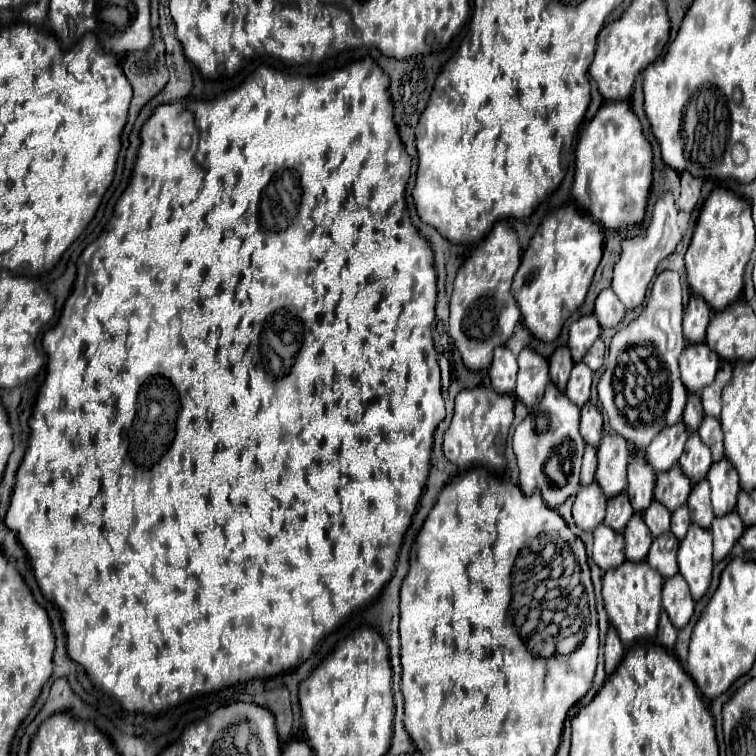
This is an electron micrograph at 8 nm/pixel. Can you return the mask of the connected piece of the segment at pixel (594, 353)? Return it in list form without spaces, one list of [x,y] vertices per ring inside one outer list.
[[[598,339],[592,347],[590,347],[590,351],[586,353],[586,357],[584,357],[584,363],[592,369],[592,371],[598,371],[602,365],[604,365],[604,359],[606,359],[606,349],[604,349],[604,341],[602,339]]]

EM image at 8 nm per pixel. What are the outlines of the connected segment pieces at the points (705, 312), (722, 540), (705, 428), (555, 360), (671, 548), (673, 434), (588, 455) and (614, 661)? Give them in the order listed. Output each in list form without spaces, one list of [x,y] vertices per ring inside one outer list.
[[[692,295],[684,313],[684,337],[688,343],[702,343],[706,337],[706,327],[710,323],[710,307],[704,299]]]
[[[732,511],[732,513],[726,513],[724,517],[716,517],[712,521],[710,531],[714,535],[714,561],[718,563],[730,553],[734,543],[740,539],[740,535],[744,531],[744,523],[742,523],[740,515],[736,511]]]
[[[704,417],[700,429],[698,429],[698,435],[702,439],[704,445],[710,447],[712,451],[712,459],[718,461],[724,457],[724,445],[722,445],[722,427],[720,427],[720,421],[714,419],[714,417]]]
[[[558,347],[550,357],[550,377],[552,377],[552,383],[558,387],[558,391],[566,389],[572,367],[574,363],[572,363],[568,347]]]
[[[668,531],[666,535],[660,535],[652,541],[646,563],[650,563],[650,567],[654,567],[664,579],[674,577],[678,573],[676,551],[678,551],[678,539]]]
[[[676,423],[666,427],[664,431],[660,431],[654,437],[654,443],[650,443],[650,447],[646,447],[644,451],[644,459],[646,463],[656,471],[656,473],[664,473],[670,467],[674,467],[684,451],[684,443],[688,439],[686,427],[684,423]]]
[[[588,445],[588,447],[586,447],[586,453],[584,453],[584,459],[582,459],[582,473],[580,473],[580,481],[582,481],[582,485],[590,485],[590,483],[594,481],[596,465],[598,465],[596,449]]]
[[[614,627],[608,629],[608,635],[606,635],[606,643],[604,643],[604,659],[606,659],[606,673],[612,675],[614,669],[620,665],[624,657],[624,645],[616,633]]]

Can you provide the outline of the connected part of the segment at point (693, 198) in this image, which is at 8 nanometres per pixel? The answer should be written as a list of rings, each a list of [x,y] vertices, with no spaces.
[[[688,171],[682,173],[682,185],[680,185],[680,199],[678,207],[684,213],[692,213],[698,199],[700,199],[700,189],[702,189],[702,179],[692,177]]]

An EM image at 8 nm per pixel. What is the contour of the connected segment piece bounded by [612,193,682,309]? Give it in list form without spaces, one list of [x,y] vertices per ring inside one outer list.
[[[666,193],[656,201],[654,215],[652,215],[646,235],[644,237],[638,235],[638,237],[622,241],[622,255],[620,255],[618,263],[614,265],[612,289],[618,295],[618,299],[626,305],[626,309],[636,309],[642,305],[642,301],[646,297],[648,283],[650,283],[656,267],[660,265],[662,259],[666,259],[670,253],[674,253],[680,239],[682,239],[682,231],[678,227],[678,209],[676,209],[674,197],[670,193]]]

